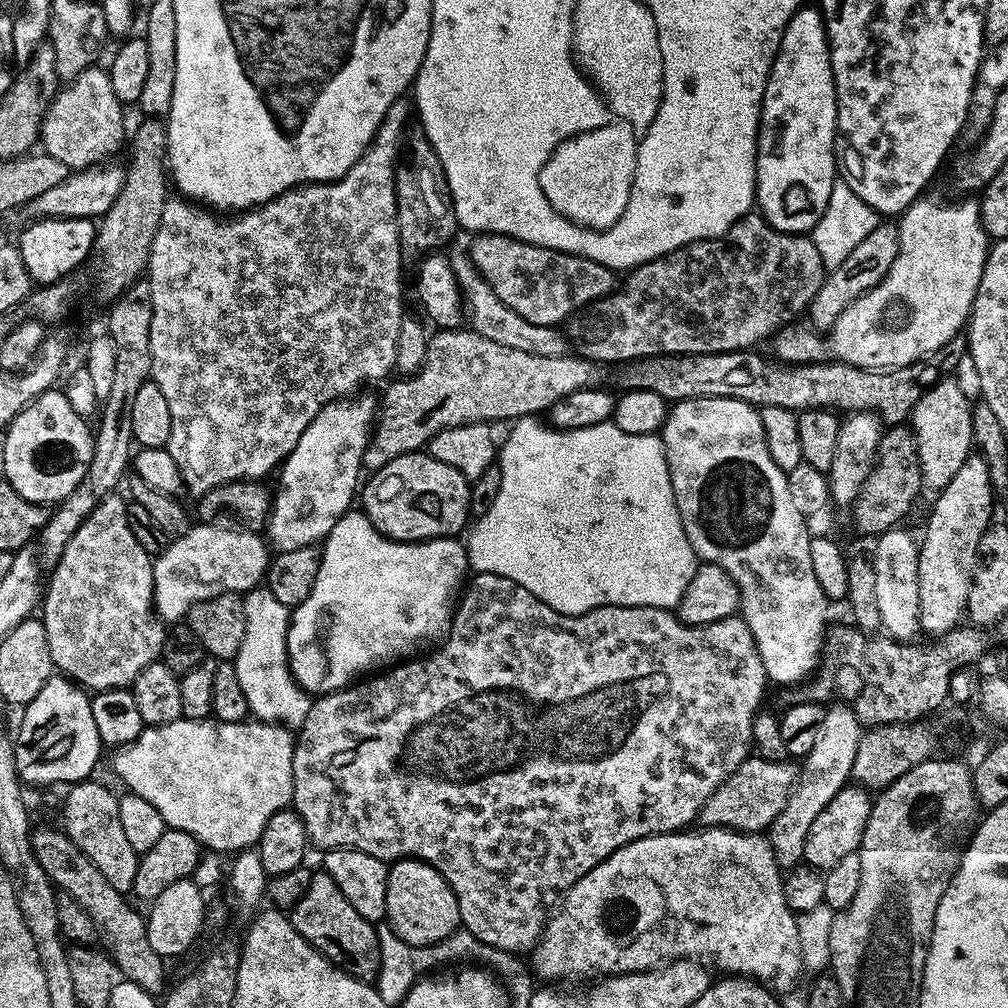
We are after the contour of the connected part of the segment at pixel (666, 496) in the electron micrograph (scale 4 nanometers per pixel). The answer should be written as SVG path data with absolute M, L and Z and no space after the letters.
M525 416L513 423L508 437L503 437L498 448L498 468L500 464L500 489L492 500L492 505L484 512L484 517L471 529L472 537L466 540L469 565L476 572L502 574L502 578L510 578L518 582L518 586L526 586L530 594L542 598L546 606L558 610L567 616L580 616L595 608L607 604L618 606L654 606L655 608L675 609L679 605L682 594L686 590L698 567L698 557L692 551L686 538L684 523L680 520L680 511L674 498L674 490L668 473L668 463L664 457L664 444L659 435L643 436L642 434L626 434L626 430L618 430L614 423L586 426L578 430L553 428L547 423L539 424L536 416Z

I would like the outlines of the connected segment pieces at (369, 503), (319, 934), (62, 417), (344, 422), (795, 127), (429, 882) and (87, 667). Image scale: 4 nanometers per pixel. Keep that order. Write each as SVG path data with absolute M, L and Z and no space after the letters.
M427 451L407 452L405 456L394 458L394 462L386 462L386 466L371 473L363 481L364 505L362 505L362 511L370 523L390 540L415 542L417 540L456 538L461 535L459 532L464 527L466 527L465 529L469 527L468 507L472 504L472 488L473 485L461 472L454 470L454 466L446 466L446 462L438 462L438 458L429 456Z
M313 871L310 890L302 902L292 908L290 919L296 933L306 938L306 942L310 942L310 946L320 951L331 964L336 964L343 972L348 972L359 980L372 982L377 979L377 972L380 971L377 925L362 918L362 914L350 906L346 894L338 890L334 878L330 878L328 872Z
M49 390L43 392L38 399L32 400L14 417L11 424L8 425L4 436L4 472L3 479L11 480L14 490L22 494L35 504L47 504L49 506L59 505L82 482L90 462L94 458L94 439L93 429L88 429L89 421L80 416L70 406L67 395L63 391Z
M356 394L351 398L341 398L327 404L310 422L310 426L298 438L294 450L284 457L279 465L280 485L275 486L272 496L271 515L266 525L266 540L276 552L289 552L299 548L319 545L334 530L334 526L353 507L352 495L357 495L361 483L364 451L372 439L374 421L378 415L378 400L372 396Z
M797 7L796 13L788 20L782 34L780 52L776 60L772 63L772 69L766 82L764 91L764 101L760 107L760 133L756 136L756 198L759 215L768 221L770 226L774 226L783 232L799 232L801 234L811 233L816 223L823 216L823 212L830 202L831 188L838 179L838 156L834 149L838 144L838 133L836 131L836 83L832 77L832 59L828 53L828 32L824 28L824 18L819 7L812 8Z
M397 860L389 867L386 886L386 923L401 940L414 947L440 944L461 927L458 898L446 878L424 860Z
M118 494L108 496L93 510L82 526L71 536L70 542L63 548L63 553L59 558L56 567L51 571L52 580L47 581L46 589L40 606L40 619L44 623L48 648L53 665L61 672L78 683L81 687L92 692L104 691L106 689L120 689L132 686L132 682L139 676L140 672L145 673L152 663L161 659L163 646L167 640L167 625L160 619L154 611L155 601L155 563L151 553L138 542L130 529L127 501L124 501Z

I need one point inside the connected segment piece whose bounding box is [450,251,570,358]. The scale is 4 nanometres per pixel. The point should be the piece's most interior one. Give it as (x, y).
(490, 317)

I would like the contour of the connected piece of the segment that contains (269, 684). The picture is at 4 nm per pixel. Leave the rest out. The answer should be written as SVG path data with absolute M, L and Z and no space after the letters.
M257 586L245 593L244 605L246 635L232 663L248 711L261 723L277 723L290 730L299 730L303 728L312 709L312 698L296 683L288 662L288 626L291 623L291 609L278 602L278 598L275 598L266 586Z

